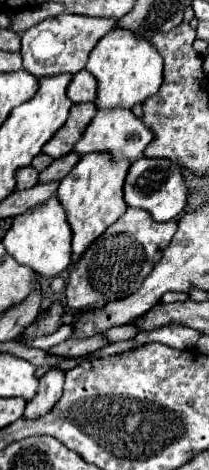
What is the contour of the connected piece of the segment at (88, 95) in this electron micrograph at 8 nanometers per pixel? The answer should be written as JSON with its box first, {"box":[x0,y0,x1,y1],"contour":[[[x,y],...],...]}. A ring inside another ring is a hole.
{"box":[67,70,97,104],"contour":[[[81,70],[73,76],[69,88],[67,88],[67,96],[79,104],[79,102],[95,102],[95,88],[97,88],[97,80],[95,76],[91,76],[87,70]]]}

